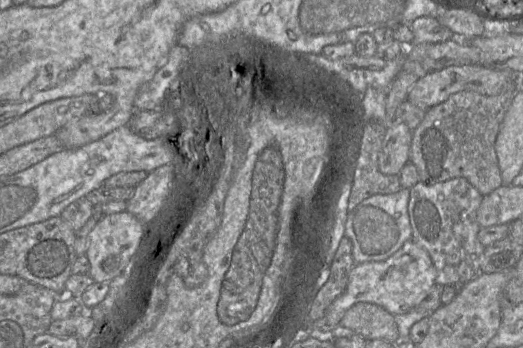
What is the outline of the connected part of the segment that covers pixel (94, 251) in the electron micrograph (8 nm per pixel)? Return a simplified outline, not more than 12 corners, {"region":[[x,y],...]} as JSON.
{"region":[[129,212],[102,217],[87,237],[95,283],[120,275],[144,225]]}

